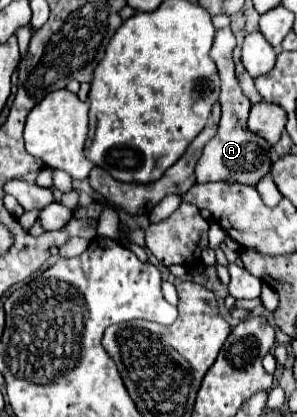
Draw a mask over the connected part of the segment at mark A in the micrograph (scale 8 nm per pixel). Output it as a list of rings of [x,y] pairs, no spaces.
[[[229,27],[217,31],[215,43],[211,47],[211,59],[217,63],[219,75],[221,75],[221,121],[215,137],[205,145],[203,155],[195,167],[197,183],[209,183],[209,181],[223,181],[227,177],[235,177],[243,185],[255,185],[263,175],[269,173],[271,169],[271,145],[257,137],[251,135],[247,129],[247,115],[251,109],[249,99],[245,99],[237,77],[235,77],[235,63],[233,63],[233,49],[235,49],[235,35],[231,33]]]

